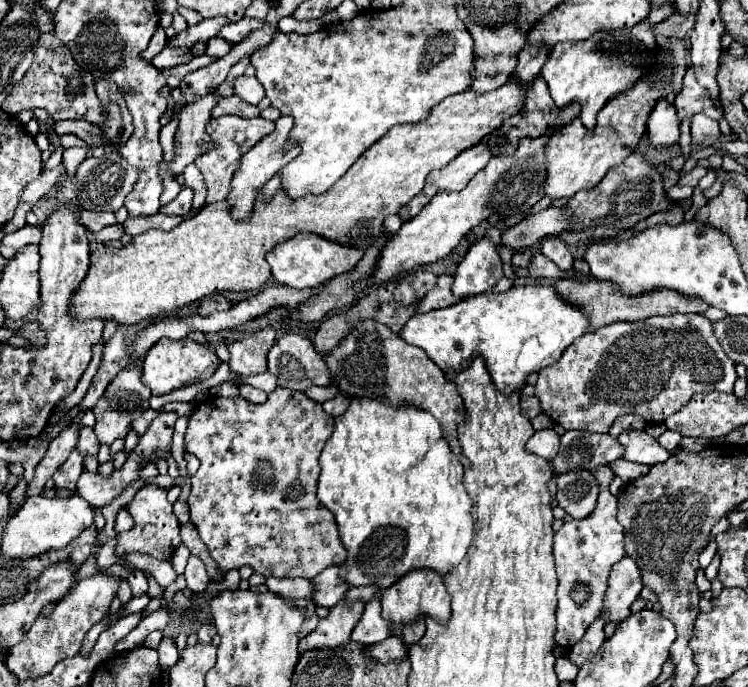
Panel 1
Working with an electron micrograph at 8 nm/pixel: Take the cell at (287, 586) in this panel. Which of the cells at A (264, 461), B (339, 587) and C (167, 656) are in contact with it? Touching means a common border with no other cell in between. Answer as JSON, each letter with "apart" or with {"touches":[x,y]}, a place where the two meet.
{"A":{"touches":[289,578]},"B":{"touches":[314,588]},"C":"apart"}

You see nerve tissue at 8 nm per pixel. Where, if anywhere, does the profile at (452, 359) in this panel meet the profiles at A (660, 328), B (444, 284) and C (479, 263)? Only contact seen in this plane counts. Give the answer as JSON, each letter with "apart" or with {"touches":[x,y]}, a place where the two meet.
{"A":{"touches":[563,351]},"B":{"touches":[442,307]},"C":{"touches":[478,293]}}

